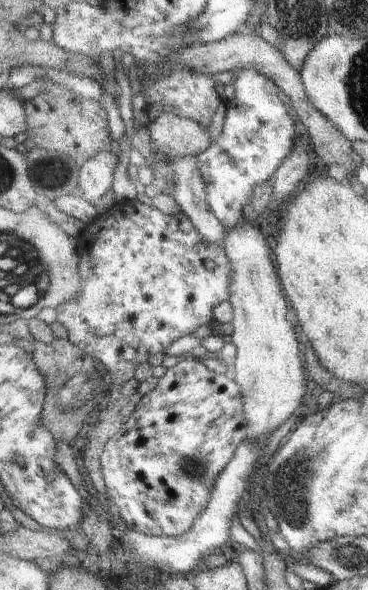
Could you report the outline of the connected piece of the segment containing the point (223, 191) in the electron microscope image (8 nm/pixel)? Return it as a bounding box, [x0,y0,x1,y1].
[196,66,298,228]

